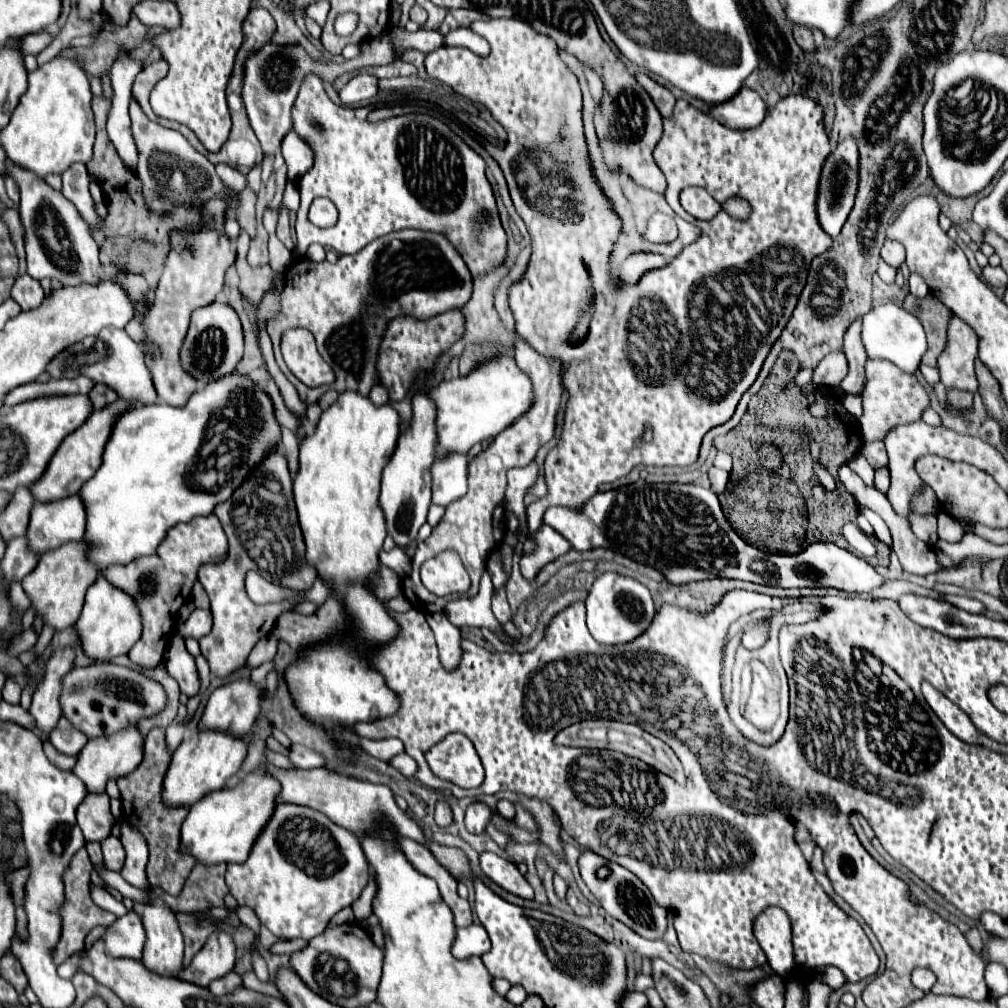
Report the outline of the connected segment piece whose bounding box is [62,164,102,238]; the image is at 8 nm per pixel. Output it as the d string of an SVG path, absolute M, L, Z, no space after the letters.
M72 164L66 172L62 172L62 194L78 208L80 216L90 224L92 232L98 238L102 238L100 234L102 230L98 228L102 218L94 212L94 200L88 192L88 186L90 186L90 178L84 164Z

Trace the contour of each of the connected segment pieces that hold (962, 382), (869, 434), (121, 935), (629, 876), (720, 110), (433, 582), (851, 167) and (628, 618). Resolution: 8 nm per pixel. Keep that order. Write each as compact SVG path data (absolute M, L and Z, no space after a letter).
M958 316L948 322L948 340L944 352L938 356L940 382L946 388L960 388L976 394L974 360L978 356L978 336L976 332Z
M872 360L866 362L866 388L862 390L862 408L864 414L860 418L860 426L864 432L864 440L882 440L886 432L898 424L906 424L906 420L920 420L922 412L930 406L928 394L920 386L914 374L906 374L900 368L894 368L888 360Z
M128 912L126 916L110 924L100 940L104 942L104 952L112 958L142 960L142 944L146 940L146 934L142 920L138 920L134 912Z
M586 850L580 854L578 866L580 866L582 880L586 882L590 892L600 900L602 908L612 918L624 922L628 928L632 928L634 932L638 932L640 936L644 936L648 940L656 940L658 936L662 936L666 932L666 924L668 924L666 910L656 904L656 900L652 898L652 894L640 882L638 876L634 876L630 870L622 868L620 864L616 864L612 860L604 860L602 856L598 856L592 850Z
M742 88L742 92L734 96L732 104L720 104L710 108L712 118L734 130L754 128L764 122L766 114L768 114L766 102L760 98L758 92L750 88Z
M442 552L442 556L426 560L420 568L420 578L422 584L436 596L448 596L454 592L462 594L470 584L466 570L454 552Z
M844 138L838 142L838 146L830 152L830 156L822 164L820 180L818 180L818 204L816 204L816 216L820 228L830 236L836 238L842 230L850 210L854 208L856 192L860 182L860 162L858 162L858 144L854 138Z
M606 572L604 576L596 578L586 598L586 610L588 630L600 644L624 644L638 638L650 626L656 614L648 588L642 582L618 572Z

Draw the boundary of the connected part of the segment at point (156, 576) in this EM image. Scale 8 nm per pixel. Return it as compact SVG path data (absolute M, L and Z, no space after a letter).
M208 514L196 516L186 524L176 524L168 532L166 540L158 546L158 552L154 556L142 556L138 560L132 560L130 564L120 566L120 570L112 570L112 566L106 568L106 578L110 580L110 584L114 584L116 588L124 588L124 592L134 596L142 612L142 638L128 652L128 658L136 666L152 670L158 664L162 664L164 650L176 626L176 612L184 602L190 600L198 568L202 564L222 562L226 558L226 552L228 540L222 530L222 524L216 518L216 514Z

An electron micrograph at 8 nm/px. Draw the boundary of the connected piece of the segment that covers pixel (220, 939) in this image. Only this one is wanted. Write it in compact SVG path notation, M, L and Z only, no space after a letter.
M226 932L210 936L208 944L194 956L190 966L180 970L174 978L208 988L212 980L224 978L234 968L234 942Z

